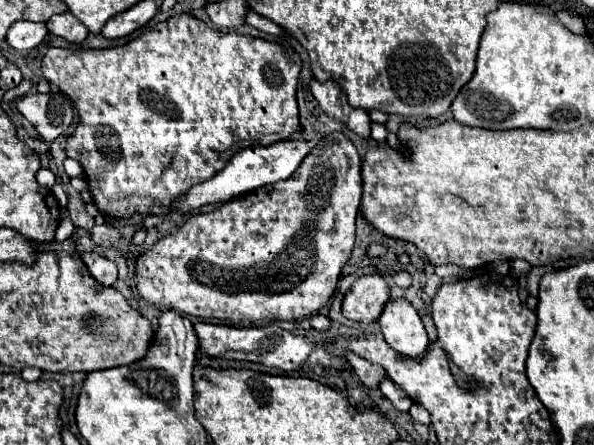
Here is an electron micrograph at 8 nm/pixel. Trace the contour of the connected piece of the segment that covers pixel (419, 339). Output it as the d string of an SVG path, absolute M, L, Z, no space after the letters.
M404 298L388 300L378 322L380 322L380 330L384 334L384 340L398 354L416 358L426 352L428 334L424 330L424 324L422 324L416 308L408 300L404 300Z

